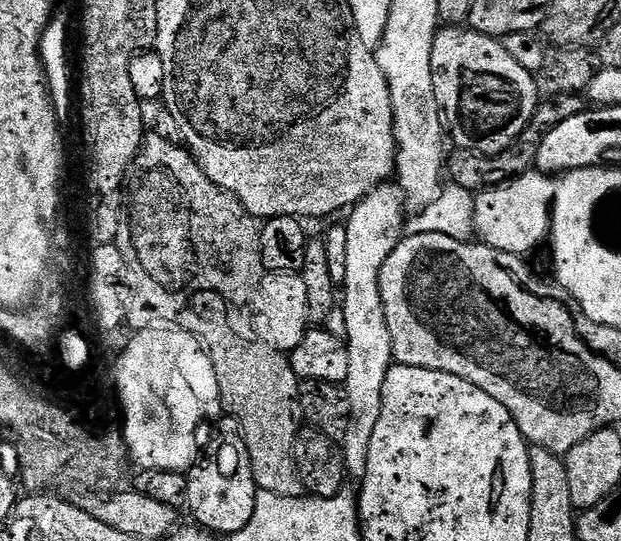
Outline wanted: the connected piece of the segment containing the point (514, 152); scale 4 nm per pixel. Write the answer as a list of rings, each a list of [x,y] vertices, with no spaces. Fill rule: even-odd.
[[[551,95],[543,98],[538,104],[536,113],[532,117],[530,126],[520,133],[520,137],[504,153],[499,155],[477,155],[475,151],[454,149],[444,163],[444,171],[449,182],[473,193],[486,191],[490,187],[501,187],[502,184],[525,175],[538,162],[540,141],[544,129],[560,125],[560,121],[568,121],[568,117],[576,117],[580,112],[587,110],[588,103],[582,95]]]

